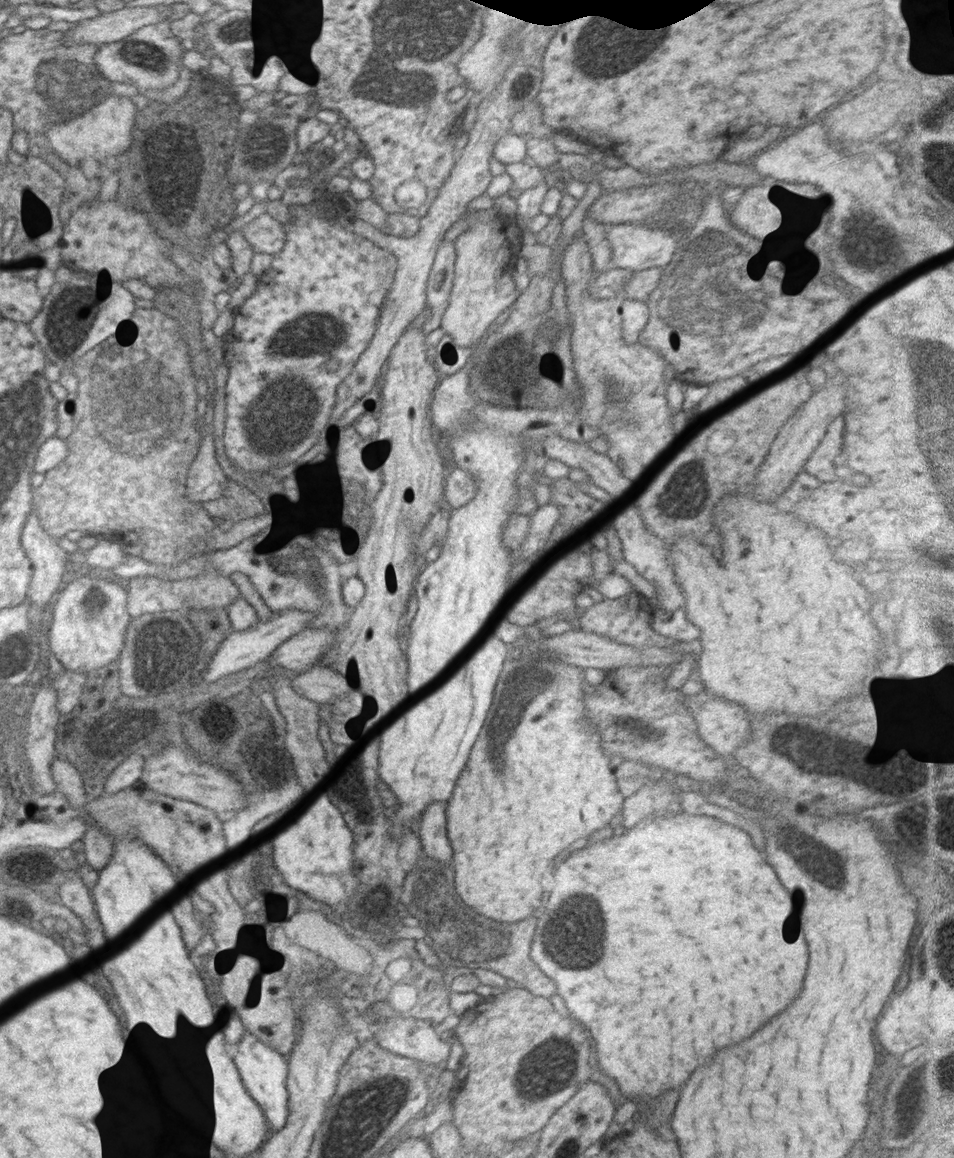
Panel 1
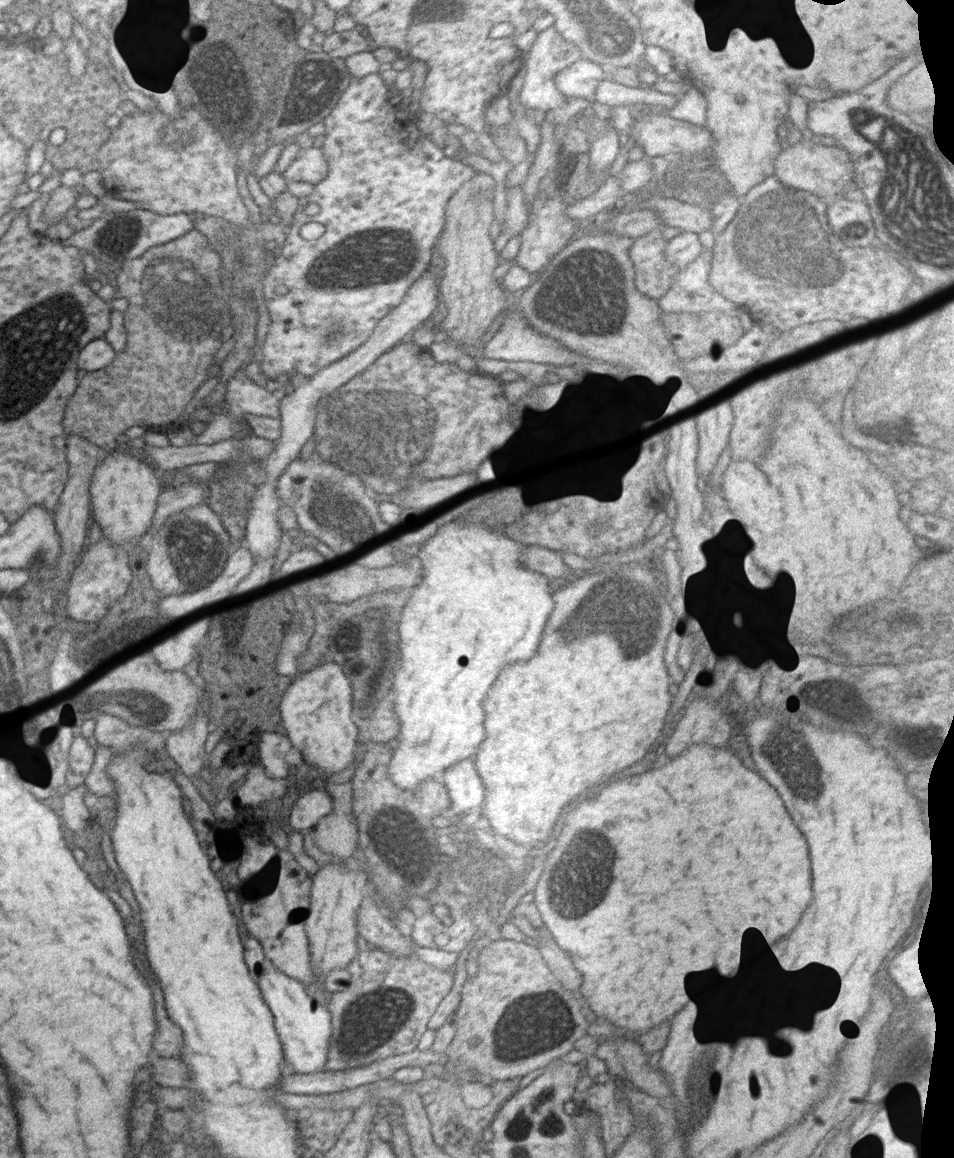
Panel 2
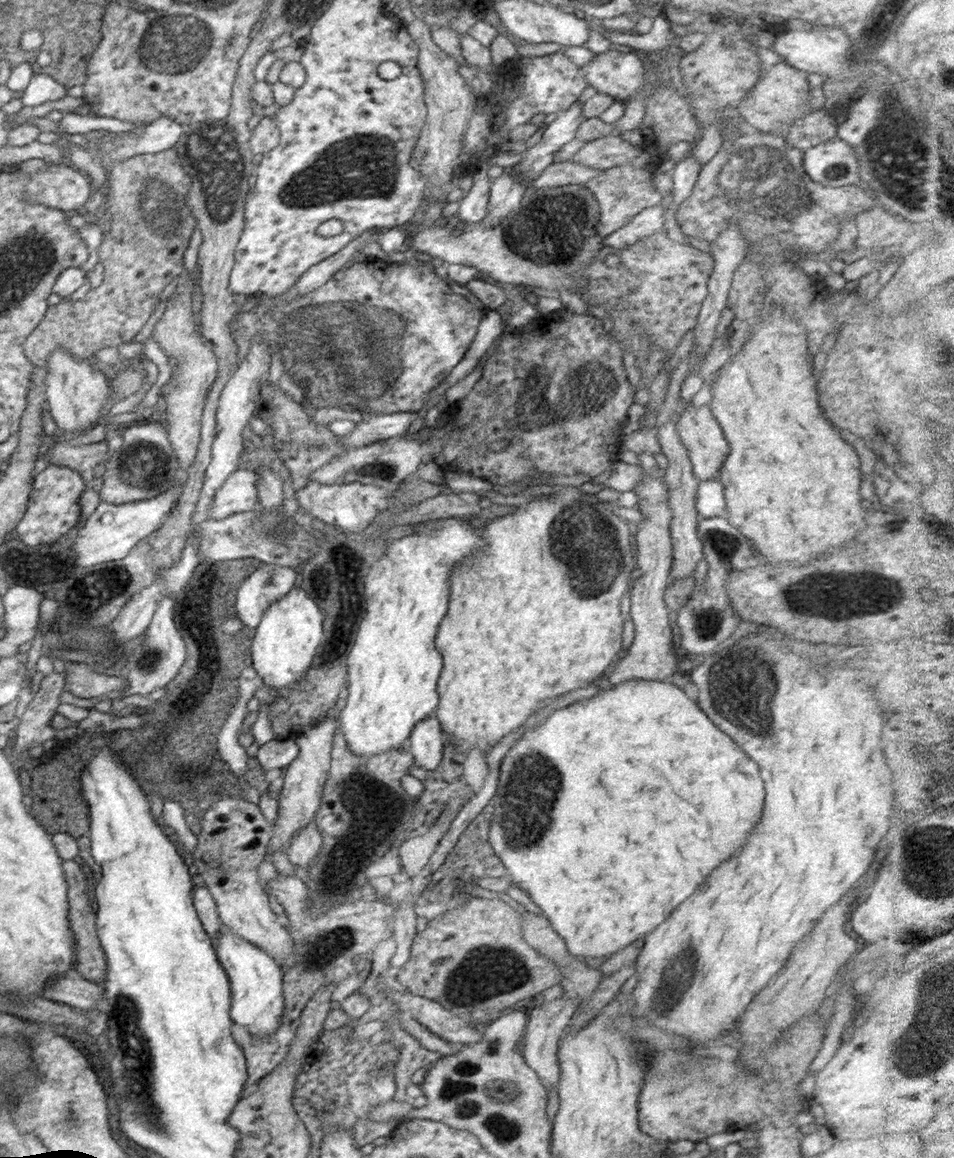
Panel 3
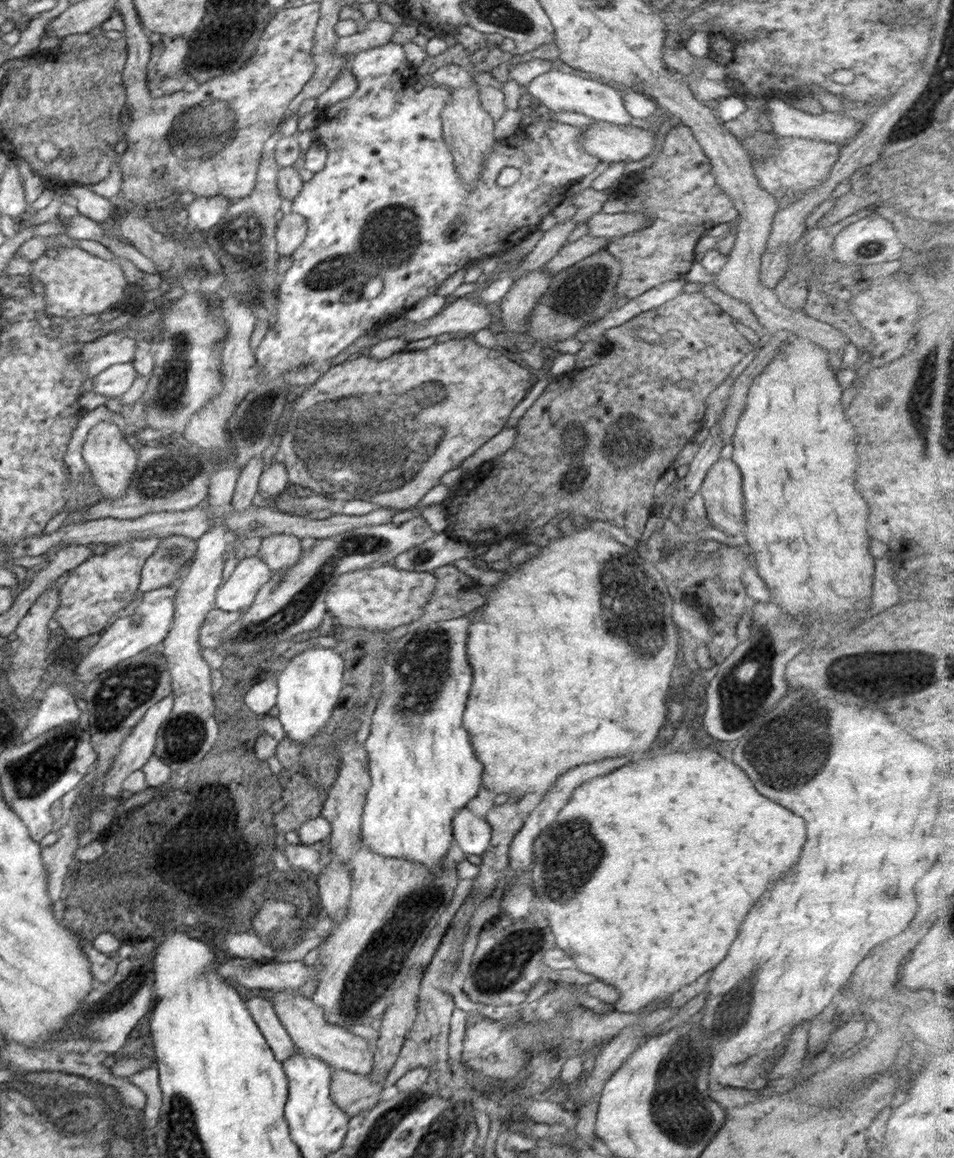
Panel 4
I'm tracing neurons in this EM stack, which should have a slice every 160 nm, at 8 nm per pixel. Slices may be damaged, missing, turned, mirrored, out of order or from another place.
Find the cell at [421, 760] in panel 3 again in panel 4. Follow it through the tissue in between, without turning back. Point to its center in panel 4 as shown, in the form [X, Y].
[472, 833]

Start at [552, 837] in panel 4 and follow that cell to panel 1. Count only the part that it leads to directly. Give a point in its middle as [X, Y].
[684, 898]

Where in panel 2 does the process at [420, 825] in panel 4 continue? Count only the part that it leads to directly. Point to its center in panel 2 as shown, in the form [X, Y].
[482, 608]

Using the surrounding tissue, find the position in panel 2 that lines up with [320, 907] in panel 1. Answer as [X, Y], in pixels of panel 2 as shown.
[333, 821]

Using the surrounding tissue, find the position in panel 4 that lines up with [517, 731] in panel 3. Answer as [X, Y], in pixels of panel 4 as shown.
[555, 814]

